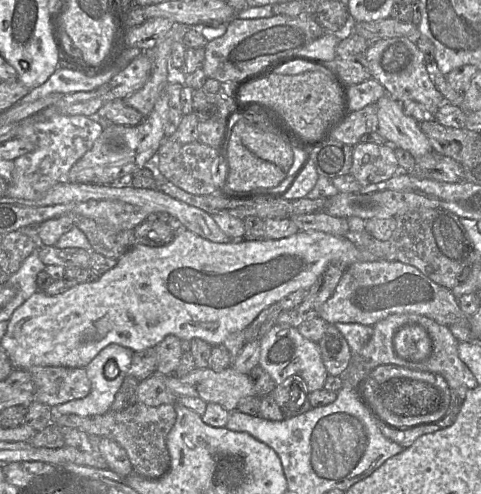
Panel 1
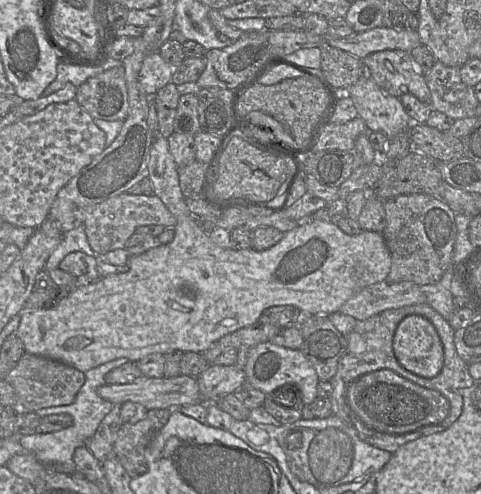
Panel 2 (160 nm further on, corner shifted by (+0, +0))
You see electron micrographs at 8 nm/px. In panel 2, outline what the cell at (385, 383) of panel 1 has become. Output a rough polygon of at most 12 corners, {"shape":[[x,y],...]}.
{"shape":[[392,370],[347,387],[369,430],[404,435],[440,424],[449,401]]}

